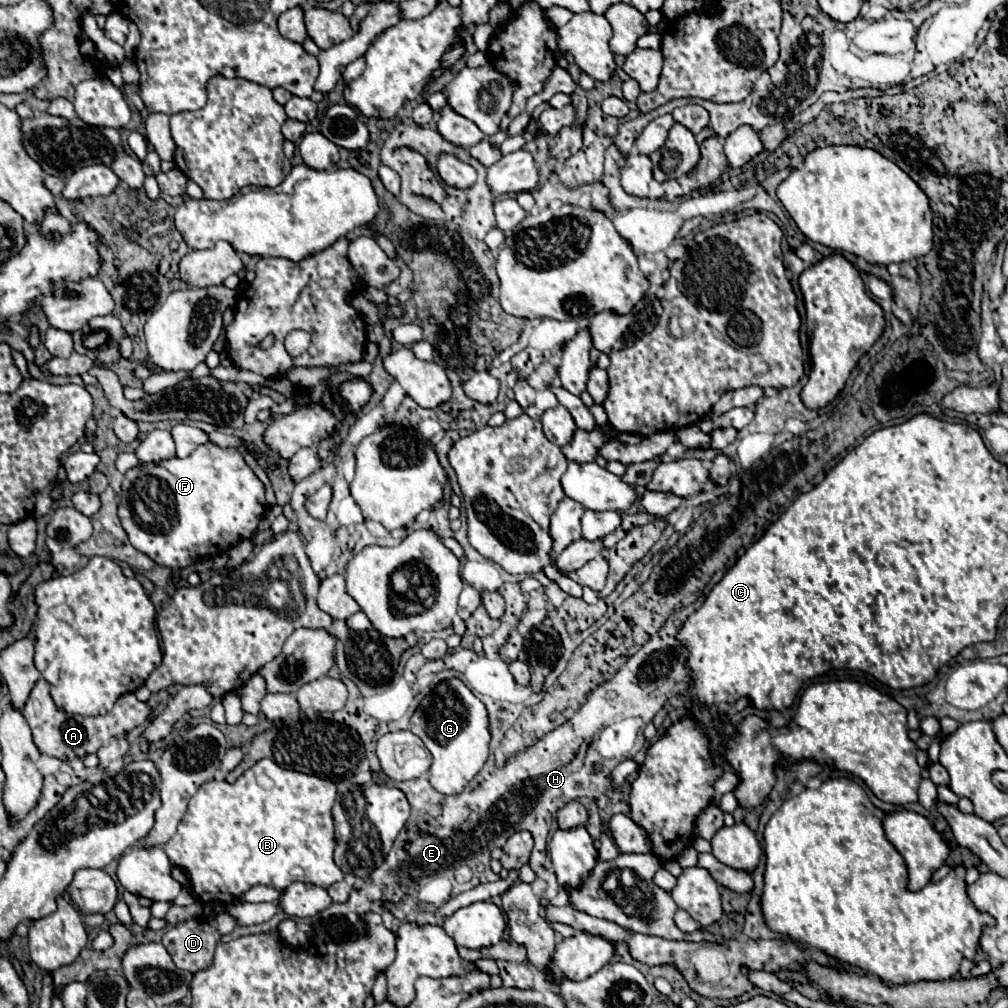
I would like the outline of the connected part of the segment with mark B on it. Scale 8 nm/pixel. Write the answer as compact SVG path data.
M258 760L234 784L226 780L212 780L192 796L184 820L178 824L176 834L162 846L170 862L186 872L192 892L202 904L232 904L242 898L252 886L264 884L276 890L292 882L314 884L328 888L344 878L342 870L334 864L334 820L332 806L336 800L336 786L330 780L302 774L296 770L280 768L274 760Z

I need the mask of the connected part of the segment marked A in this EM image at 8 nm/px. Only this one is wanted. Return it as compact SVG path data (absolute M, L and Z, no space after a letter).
M40 678L30 692L30 698L22 708L22 714L28 720L32 736L34 736L34 744L40 748L42 754L48 754L48 756L54 756L60 760L72 760L72 758L84 758L88 754L94 754L110 738L120 736L136 726L142 726L150 718L152 710L148 704L140 702L134 694L124 694L116 702L114 710L104 716L96 716L96 718L70 716L66 712L60 712L54 706L52 696L50 696L50 684L44 678Z

